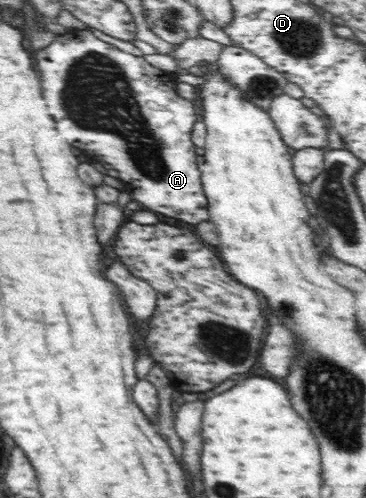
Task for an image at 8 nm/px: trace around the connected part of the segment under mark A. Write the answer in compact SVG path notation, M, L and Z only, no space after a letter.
M70 30L70 33L57 35L48 47L34 53L34 59L42 83L42 97L48 103L48 111L54 117L58 131L70 135L70 145L96 157L100 163L112 165L132 199L146 209L188 223L186 227L210 219L196 163L196 147L190 139L198 115L192 100L178 95L177 82L170 73L152 66L144 56L128 54L96 38L88 30Z

